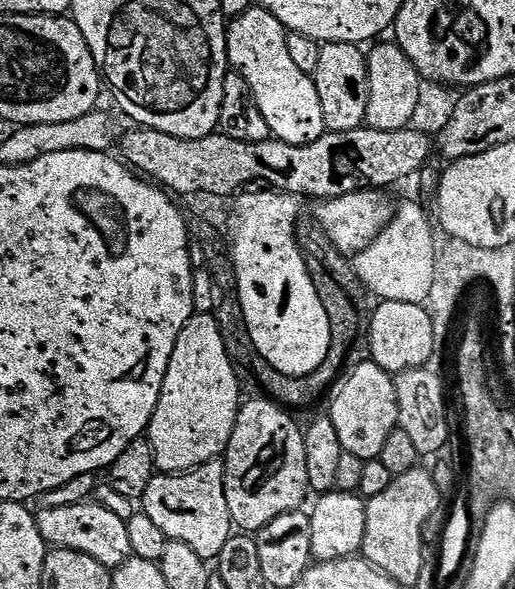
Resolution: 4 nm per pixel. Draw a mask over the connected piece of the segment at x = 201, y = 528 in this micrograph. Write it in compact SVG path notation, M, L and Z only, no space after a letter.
M224 461L207 462L184 474L154 476L144 492L144 502L143 512L169 540L195 548L195 552L206 560L220 559L223 548L234 537L233 517L227 508Z

